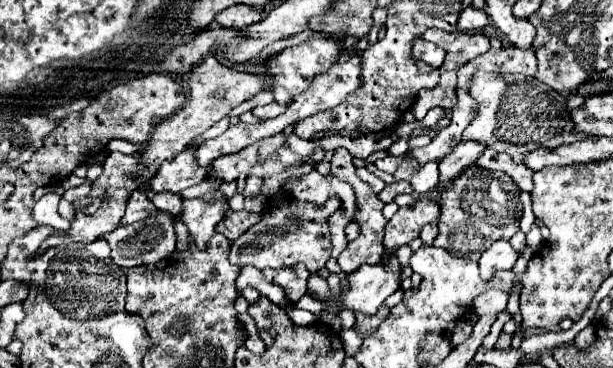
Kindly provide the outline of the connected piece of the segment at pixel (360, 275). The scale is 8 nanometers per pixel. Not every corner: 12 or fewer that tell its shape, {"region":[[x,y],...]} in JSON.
{"region":[[400,264],[360,266],[340,284],[340,310],[376,314],[400,286]]}

